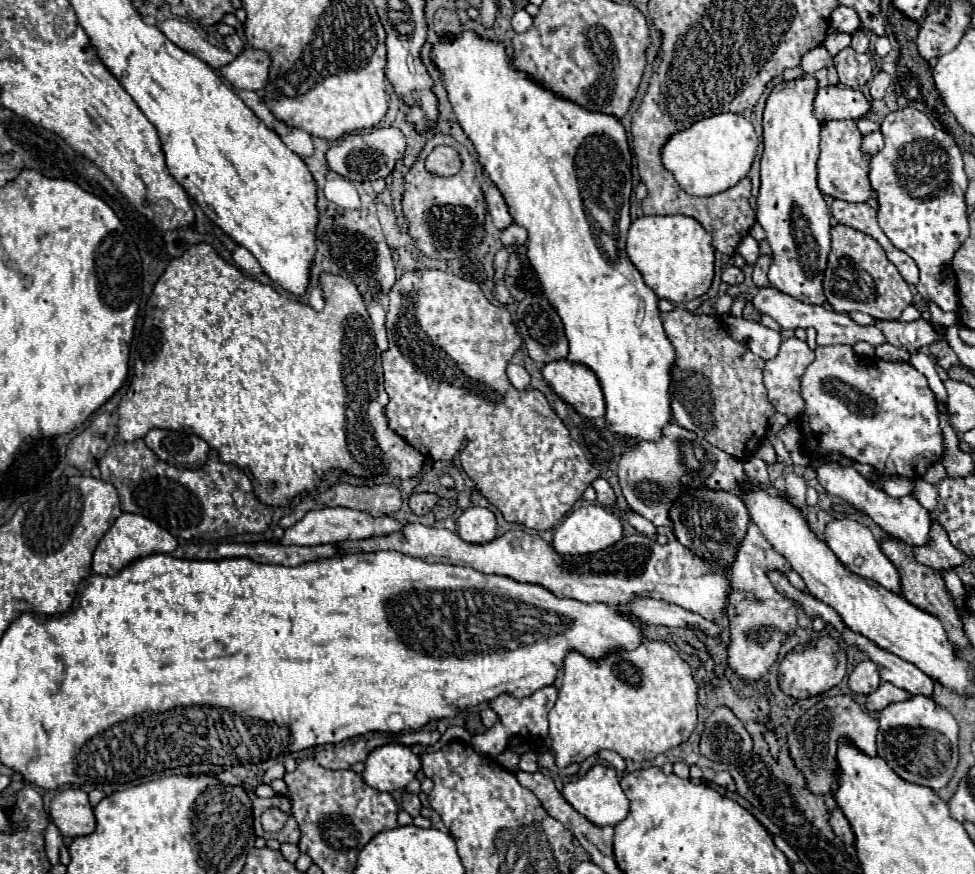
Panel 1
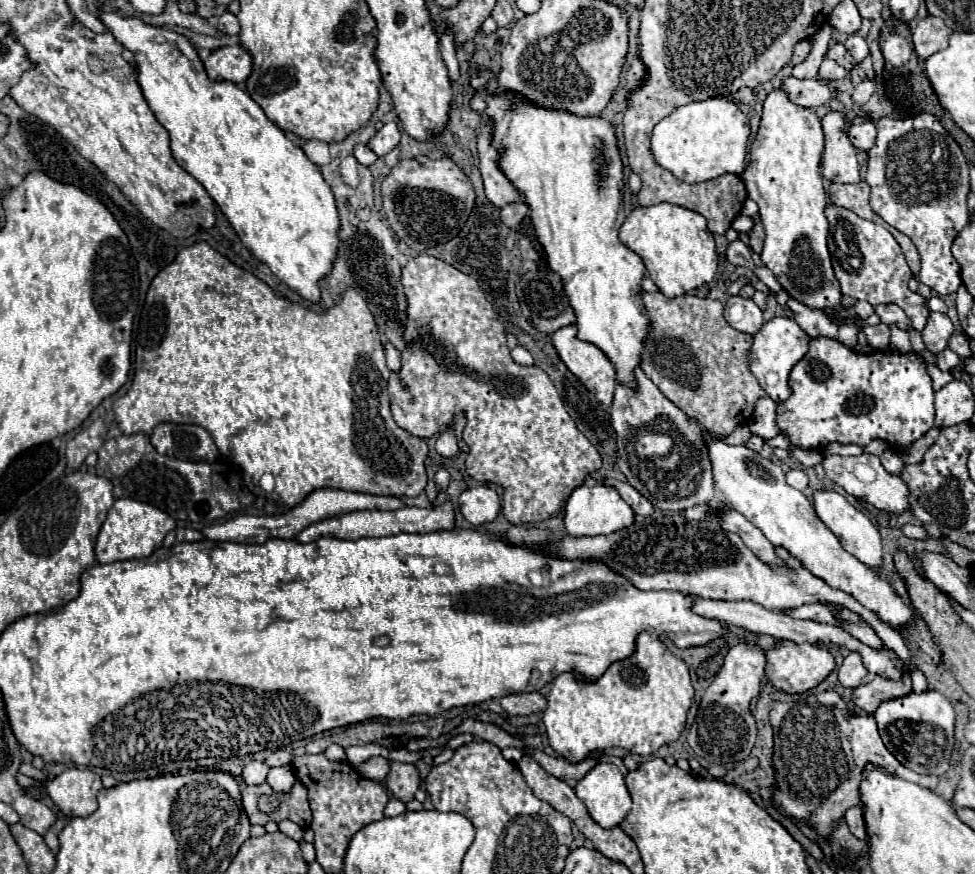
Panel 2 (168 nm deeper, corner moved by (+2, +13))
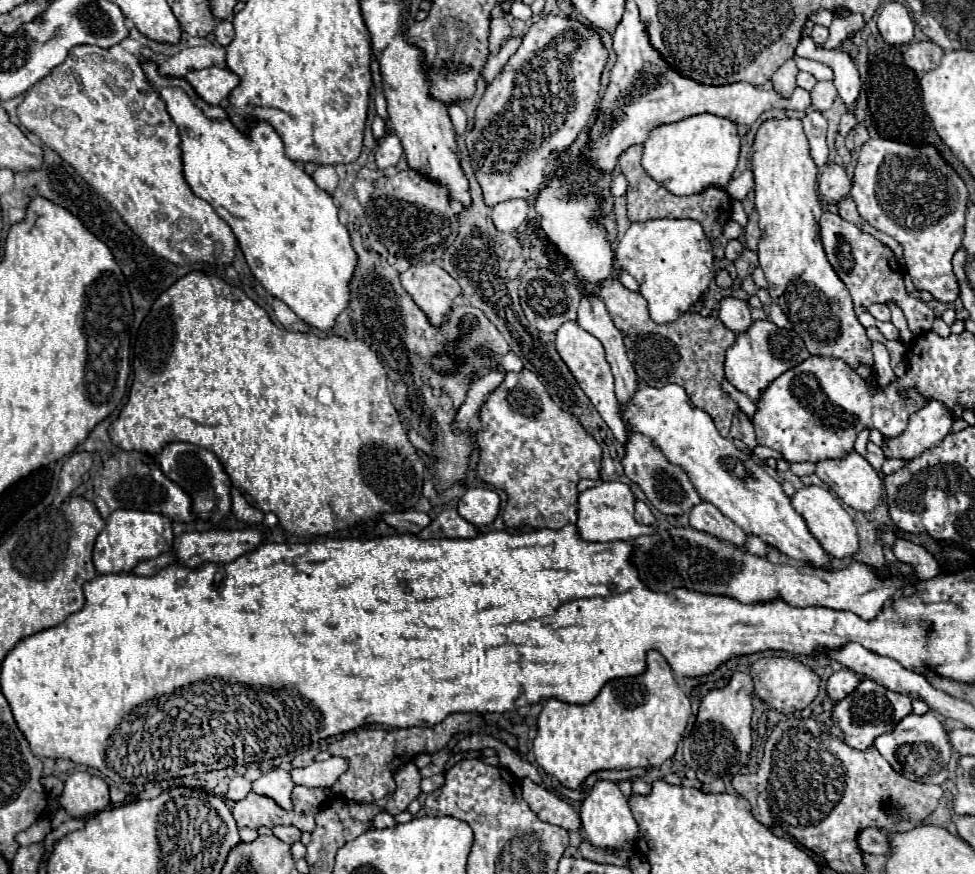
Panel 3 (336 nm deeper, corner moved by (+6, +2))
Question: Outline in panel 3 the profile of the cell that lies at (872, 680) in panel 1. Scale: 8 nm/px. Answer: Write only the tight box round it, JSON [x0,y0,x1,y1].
[827,669,859,701]

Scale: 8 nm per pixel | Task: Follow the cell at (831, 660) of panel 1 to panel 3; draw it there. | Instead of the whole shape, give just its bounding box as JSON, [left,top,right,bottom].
[749,655,821,713]

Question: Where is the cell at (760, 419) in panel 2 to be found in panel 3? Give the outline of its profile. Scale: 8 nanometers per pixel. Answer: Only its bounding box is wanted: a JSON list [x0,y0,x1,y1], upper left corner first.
[723,381,757,417]

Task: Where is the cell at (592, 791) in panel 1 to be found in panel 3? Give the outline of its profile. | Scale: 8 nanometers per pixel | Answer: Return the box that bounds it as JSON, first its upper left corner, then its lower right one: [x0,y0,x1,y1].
[581,781,637,849]

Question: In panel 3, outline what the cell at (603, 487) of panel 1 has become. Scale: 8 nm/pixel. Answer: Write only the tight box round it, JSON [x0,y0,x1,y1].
[635,501,655,525]

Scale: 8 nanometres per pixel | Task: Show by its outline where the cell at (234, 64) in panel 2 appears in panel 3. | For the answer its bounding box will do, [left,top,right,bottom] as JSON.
[185,65,241,105]

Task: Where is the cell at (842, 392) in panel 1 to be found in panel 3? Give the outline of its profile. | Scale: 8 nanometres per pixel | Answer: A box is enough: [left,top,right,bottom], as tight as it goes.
[753,355,927,463]

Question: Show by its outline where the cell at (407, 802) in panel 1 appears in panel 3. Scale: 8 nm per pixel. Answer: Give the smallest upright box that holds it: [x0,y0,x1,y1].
[385,763,421,815]

